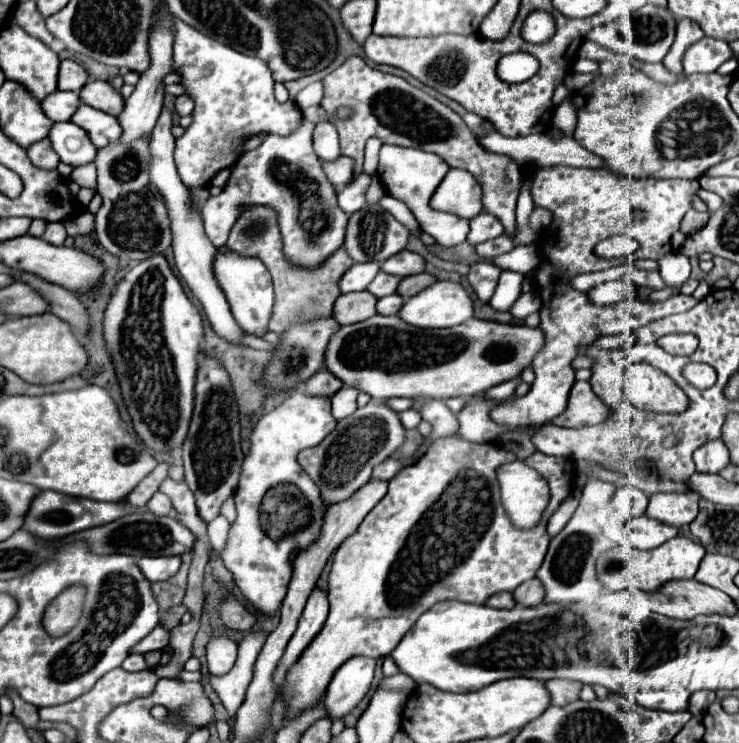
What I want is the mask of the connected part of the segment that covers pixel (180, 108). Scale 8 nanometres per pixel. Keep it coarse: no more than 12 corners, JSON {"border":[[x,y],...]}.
{"border":[[185,94],[175,98],[179,116],[189,116],[195,106]]}

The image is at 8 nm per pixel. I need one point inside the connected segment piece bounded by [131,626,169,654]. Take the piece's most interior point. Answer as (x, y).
(159, 638)

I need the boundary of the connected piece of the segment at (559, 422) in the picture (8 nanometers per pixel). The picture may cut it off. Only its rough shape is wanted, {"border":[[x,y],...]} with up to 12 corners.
{"border":[[575,382],[555,426],[581,428],[611,416],[589,382]]}

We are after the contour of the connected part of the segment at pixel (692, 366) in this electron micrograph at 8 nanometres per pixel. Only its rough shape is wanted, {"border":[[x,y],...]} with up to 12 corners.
{"border":[[689,362],[683,378],[707,390],[717,376],[709,364]]}

